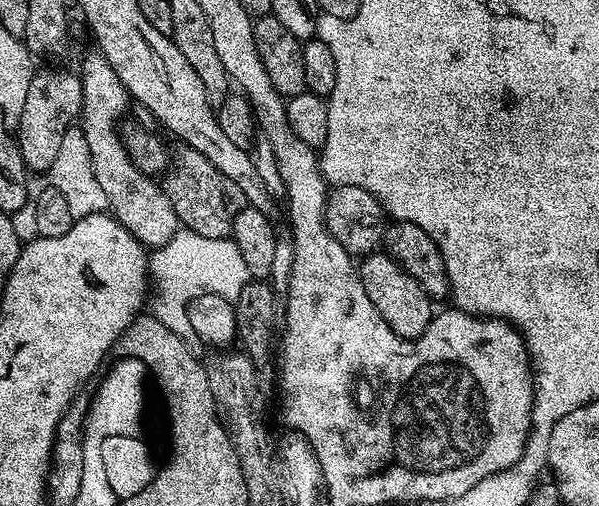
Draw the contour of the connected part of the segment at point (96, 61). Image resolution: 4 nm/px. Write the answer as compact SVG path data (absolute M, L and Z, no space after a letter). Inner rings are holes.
M91 50L82 60L82 110L80 127L88 138L92 154L92 172L100 190L104 190L109 211L147 249L164 246L179 231L178 215L172 202L151 177L144 175L132 162L128 150L122 145L120 121L127 115L126 107L132 104L130 93L116 78L116 70L104 58L104 54Z

